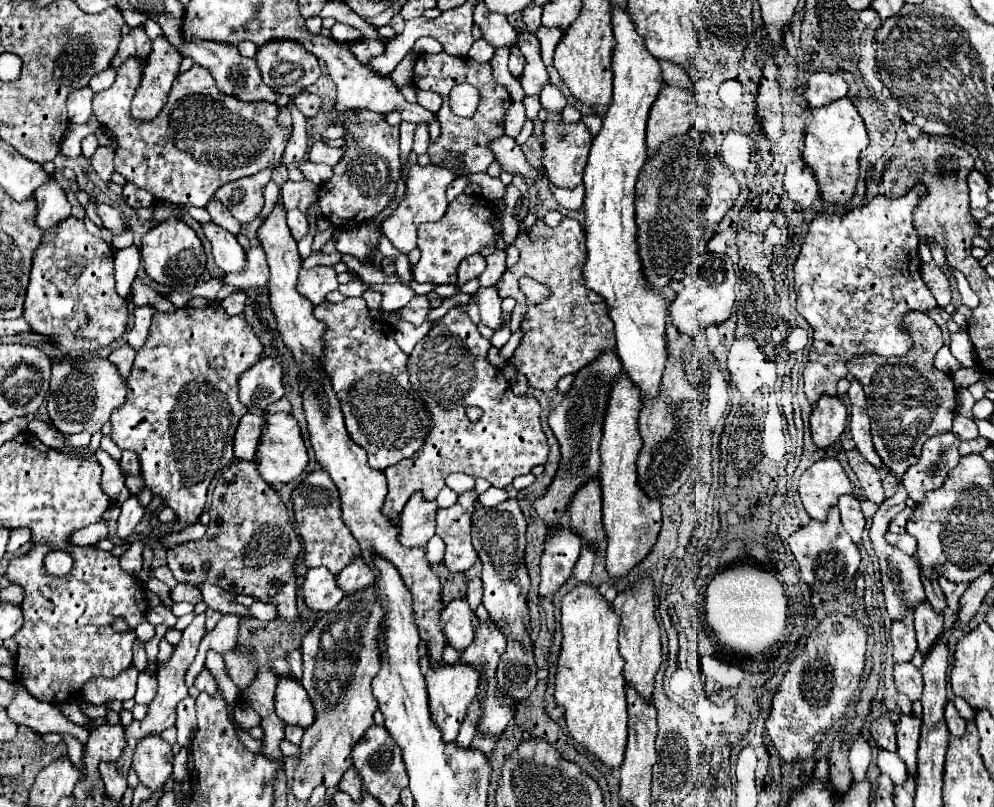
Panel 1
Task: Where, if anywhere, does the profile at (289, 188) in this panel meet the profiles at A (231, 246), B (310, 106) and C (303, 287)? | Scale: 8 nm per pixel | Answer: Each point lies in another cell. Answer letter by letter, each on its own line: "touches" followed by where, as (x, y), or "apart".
A: apart
B: apart
C: apart

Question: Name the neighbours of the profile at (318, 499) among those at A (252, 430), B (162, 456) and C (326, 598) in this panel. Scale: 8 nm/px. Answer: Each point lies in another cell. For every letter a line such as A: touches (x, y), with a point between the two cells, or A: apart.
A: apart
B: apart
C: touches (323, 567)

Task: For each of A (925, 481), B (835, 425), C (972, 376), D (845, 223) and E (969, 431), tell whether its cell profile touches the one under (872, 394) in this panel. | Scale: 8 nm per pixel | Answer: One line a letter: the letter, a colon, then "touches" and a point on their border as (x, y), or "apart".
A: touches (922, 447)
B: apart
C: touches (953, 382)
D: touches (894, 355)
E: touches (952, 421)

